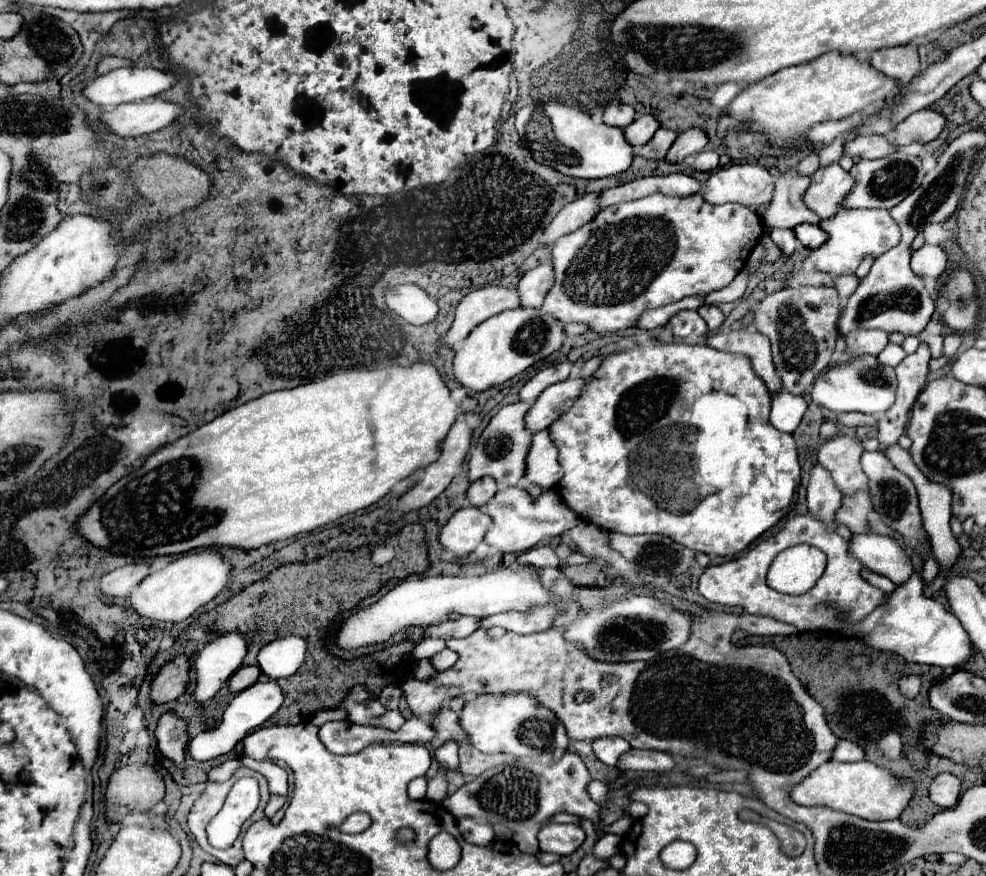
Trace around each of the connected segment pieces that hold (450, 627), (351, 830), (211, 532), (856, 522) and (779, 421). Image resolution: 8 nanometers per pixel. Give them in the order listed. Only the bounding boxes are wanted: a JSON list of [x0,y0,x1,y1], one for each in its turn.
[[422,616,480,640],[340,813,370,834],[78,364,460,558],[836,492,872,532],[770,390,808,432]]

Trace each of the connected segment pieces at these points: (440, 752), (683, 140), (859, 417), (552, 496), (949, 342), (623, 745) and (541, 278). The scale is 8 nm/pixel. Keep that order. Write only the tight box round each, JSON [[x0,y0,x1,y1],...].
[[435,740,459,770],[666,128,708,164],[836,412,876,428],[484,486,580,552],[944,334,964,358],[592,736,630,766],[516,264,554,308]]

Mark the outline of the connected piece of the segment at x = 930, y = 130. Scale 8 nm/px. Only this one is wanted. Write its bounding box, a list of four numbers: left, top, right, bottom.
[894,108,946,146]

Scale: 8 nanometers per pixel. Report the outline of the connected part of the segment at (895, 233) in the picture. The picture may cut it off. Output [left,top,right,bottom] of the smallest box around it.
[808,210,900,276]

